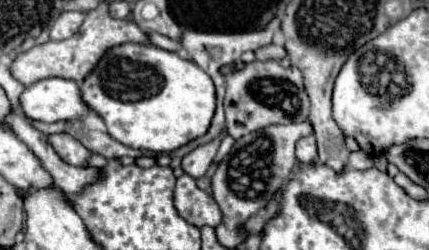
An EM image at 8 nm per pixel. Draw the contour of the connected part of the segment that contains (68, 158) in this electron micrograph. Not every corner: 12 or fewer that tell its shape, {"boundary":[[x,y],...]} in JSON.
{"boundary":[[70,134],[48,136],[52,148],[70,166],[92,156]]}

